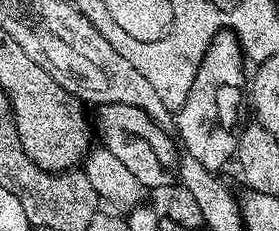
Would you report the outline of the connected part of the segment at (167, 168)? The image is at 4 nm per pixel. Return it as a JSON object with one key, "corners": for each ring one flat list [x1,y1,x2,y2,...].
{"corners":[[107,103,101,104,97,111,94,123,101,144,126,165,145,190,162,187,170,189,177,184,180,152,178,153,173,139,168,135,170,133,165,128,156,124,137,106]]}

